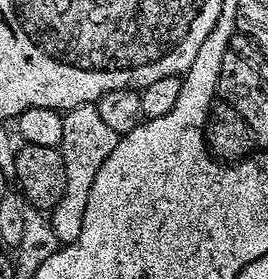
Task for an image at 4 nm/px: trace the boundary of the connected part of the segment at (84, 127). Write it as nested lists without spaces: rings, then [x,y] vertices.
[[[94,104],[78,106],[63,114],[63,159],[65,160],[65,192],[61,201],[49,212],[53,232],[57,232],[60,244],[75,242],[81,236],[81,224],[85,221],[85,204],[89,204],[89,188],[97,180],[101,164],[109,157],[109,152],[117,148],[120,135],[113,132],[101,121],[101,112]]]

